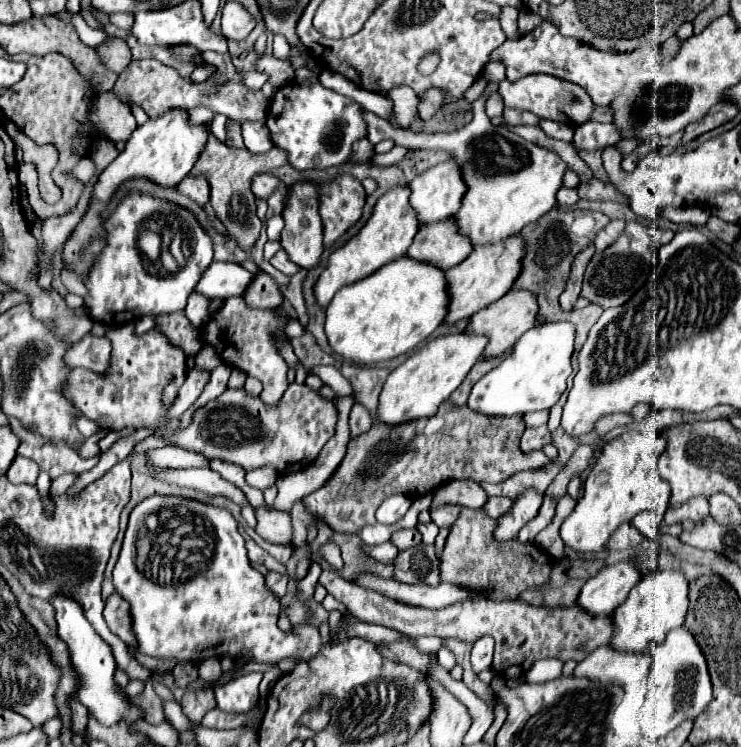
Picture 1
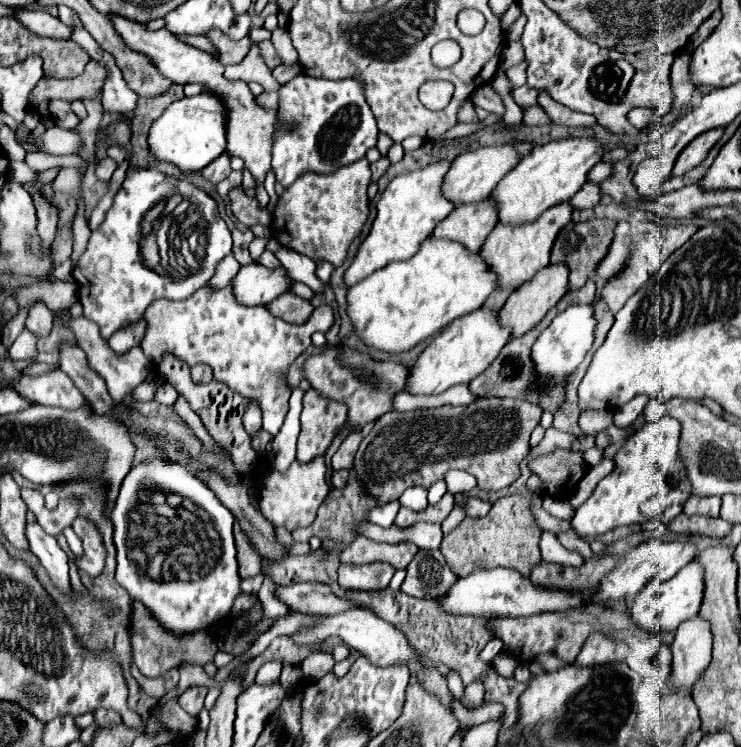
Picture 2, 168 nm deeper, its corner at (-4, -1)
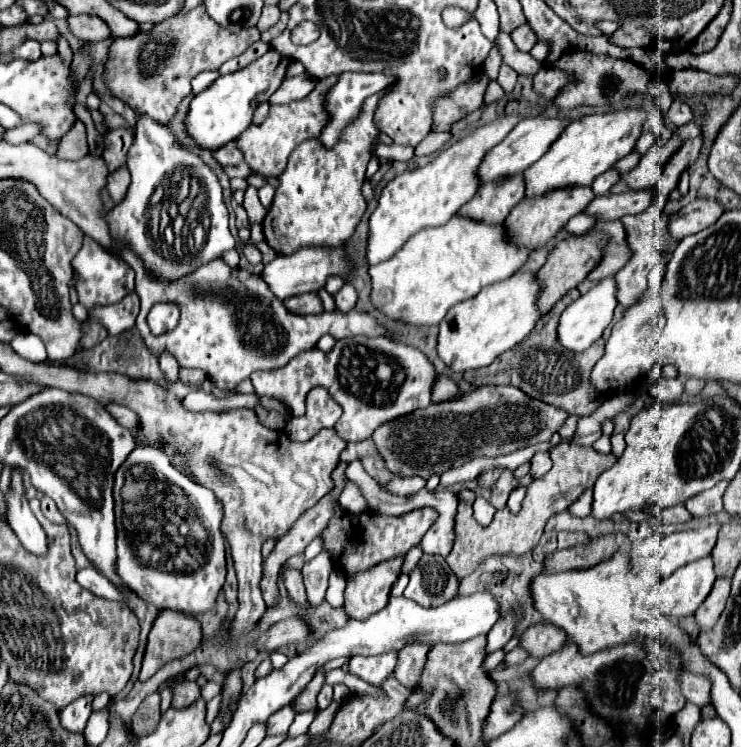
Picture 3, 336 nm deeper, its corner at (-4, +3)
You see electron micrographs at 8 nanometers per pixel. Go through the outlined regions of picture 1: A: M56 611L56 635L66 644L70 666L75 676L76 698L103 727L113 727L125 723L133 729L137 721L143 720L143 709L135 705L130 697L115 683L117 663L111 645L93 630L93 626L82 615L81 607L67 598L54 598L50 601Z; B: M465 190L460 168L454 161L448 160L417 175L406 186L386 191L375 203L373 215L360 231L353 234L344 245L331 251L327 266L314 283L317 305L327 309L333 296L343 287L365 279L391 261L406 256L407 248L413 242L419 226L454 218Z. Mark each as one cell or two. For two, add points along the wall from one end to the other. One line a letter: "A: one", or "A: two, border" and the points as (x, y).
A: one
B: two, border (407, 184), (409, 190), (408, 205), (420, 225)

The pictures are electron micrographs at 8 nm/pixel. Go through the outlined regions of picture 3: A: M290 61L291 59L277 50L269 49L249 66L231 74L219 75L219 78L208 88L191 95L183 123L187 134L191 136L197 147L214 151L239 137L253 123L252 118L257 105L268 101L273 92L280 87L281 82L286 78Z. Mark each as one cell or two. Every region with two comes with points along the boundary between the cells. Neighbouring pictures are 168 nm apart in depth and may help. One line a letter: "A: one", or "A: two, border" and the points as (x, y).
A: one

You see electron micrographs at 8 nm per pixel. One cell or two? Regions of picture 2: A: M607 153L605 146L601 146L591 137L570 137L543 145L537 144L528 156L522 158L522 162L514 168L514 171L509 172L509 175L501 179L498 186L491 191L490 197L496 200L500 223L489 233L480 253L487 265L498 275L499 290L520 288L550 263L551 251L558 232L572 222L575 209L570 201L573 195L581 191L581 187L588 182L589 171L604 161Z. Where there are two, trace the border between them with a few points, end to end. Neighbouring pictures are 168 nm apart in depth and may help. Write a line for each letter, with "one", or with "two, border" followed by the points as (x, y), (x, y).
A: two, border (569, 203), (562, 202), (552, 205), (534, 219), (524, 223), (500, 223)

